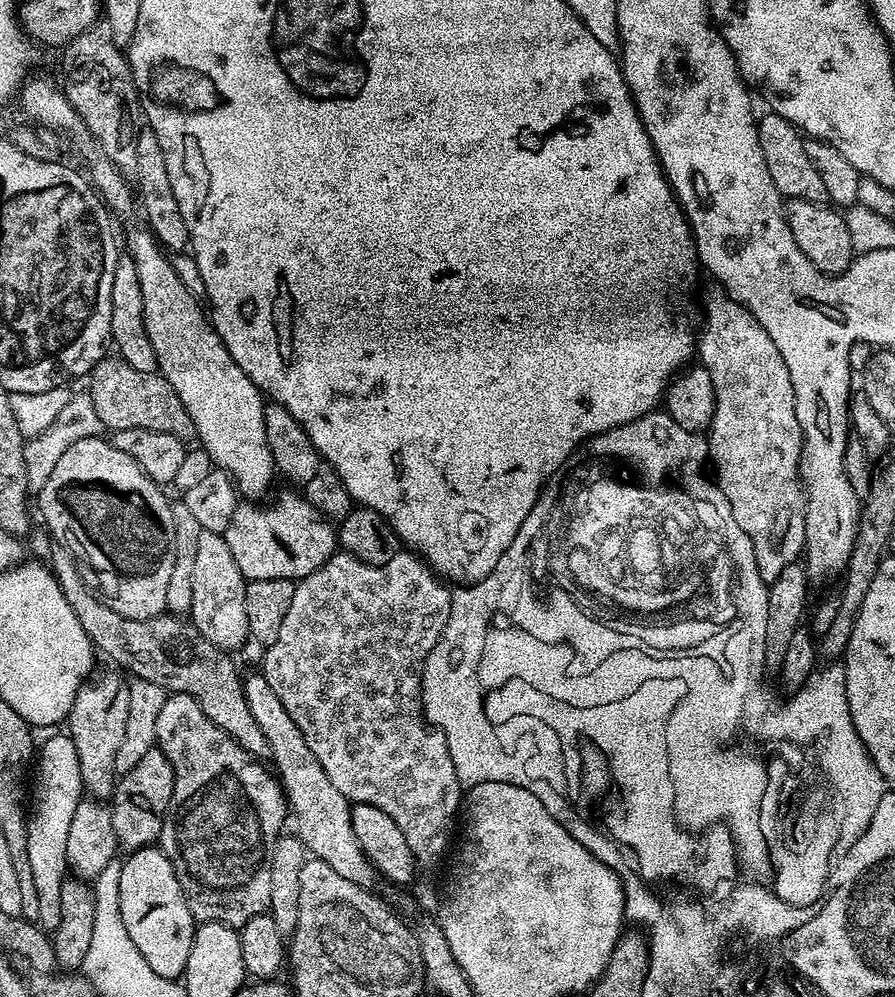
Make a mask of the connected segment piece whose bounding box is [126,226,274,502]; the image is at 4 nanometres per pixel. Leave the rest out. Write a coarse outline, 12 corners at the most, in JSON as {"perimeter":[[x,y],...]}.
{"perimeter":[[147,227],[129,234],[159,375],[259,501],[265,397]]}

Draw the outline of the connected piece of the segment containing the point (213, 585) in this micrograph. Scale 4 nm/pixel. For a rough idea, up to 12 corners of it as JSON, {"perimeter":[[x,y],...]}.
{"perimeter":[[201,531],[190,622],[225,650],[249,643],[246,581],[222,532]]}

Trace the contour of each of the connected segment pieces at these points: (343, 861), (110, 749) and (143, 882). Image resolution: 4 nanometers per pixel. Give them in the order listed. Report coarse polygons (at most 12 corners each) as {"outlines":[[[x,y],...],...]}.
{"outlines":[[[263,671],[243,677],[295,835],[371,889],[352,804],[326,778]],[[93,675],[66,721],[85,793],[116,791],[129,681]],[[170,858],[119,865],[122,922],[154,974],[179,981],[192,917]]]}

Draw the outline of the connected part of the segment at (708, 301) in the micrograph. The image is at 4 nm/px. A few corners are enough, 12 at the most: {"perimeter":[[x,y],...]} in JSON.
{"perimeter":[[715,290],[714,483],[766,582],[806,538],[790,370]]}

